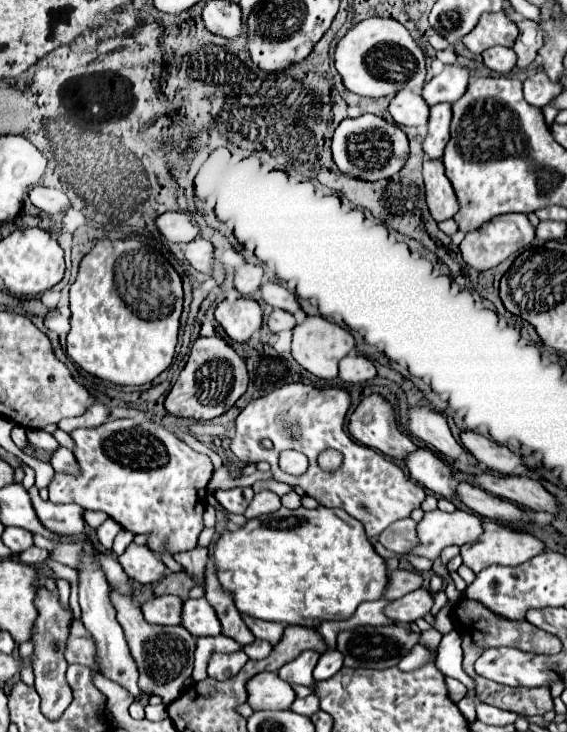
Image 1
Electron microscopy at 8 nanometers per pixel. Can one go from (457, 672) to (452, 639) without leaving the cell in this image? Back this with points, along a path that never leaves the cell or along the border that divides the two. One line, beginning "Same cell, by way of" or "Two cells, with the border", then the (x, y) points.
Same cell, by way of (450, 655)

